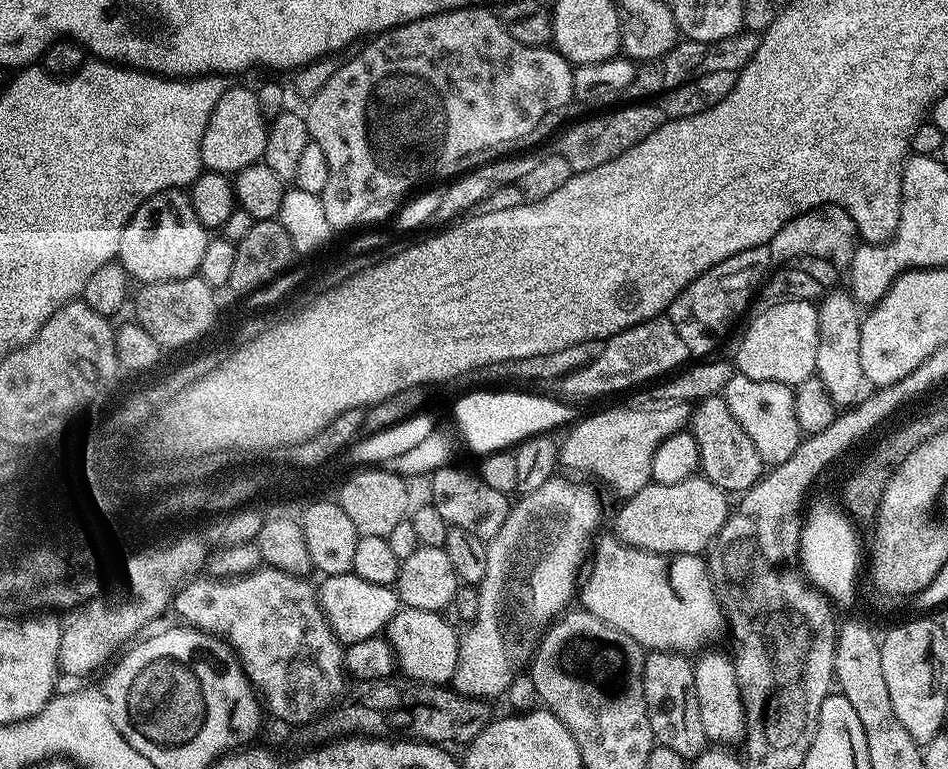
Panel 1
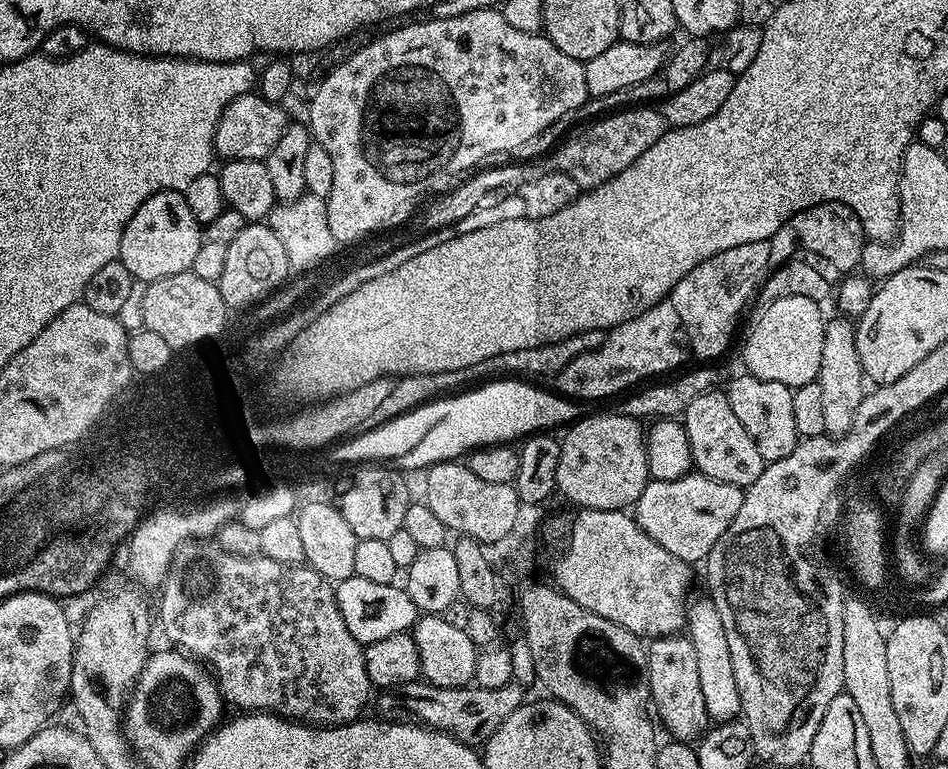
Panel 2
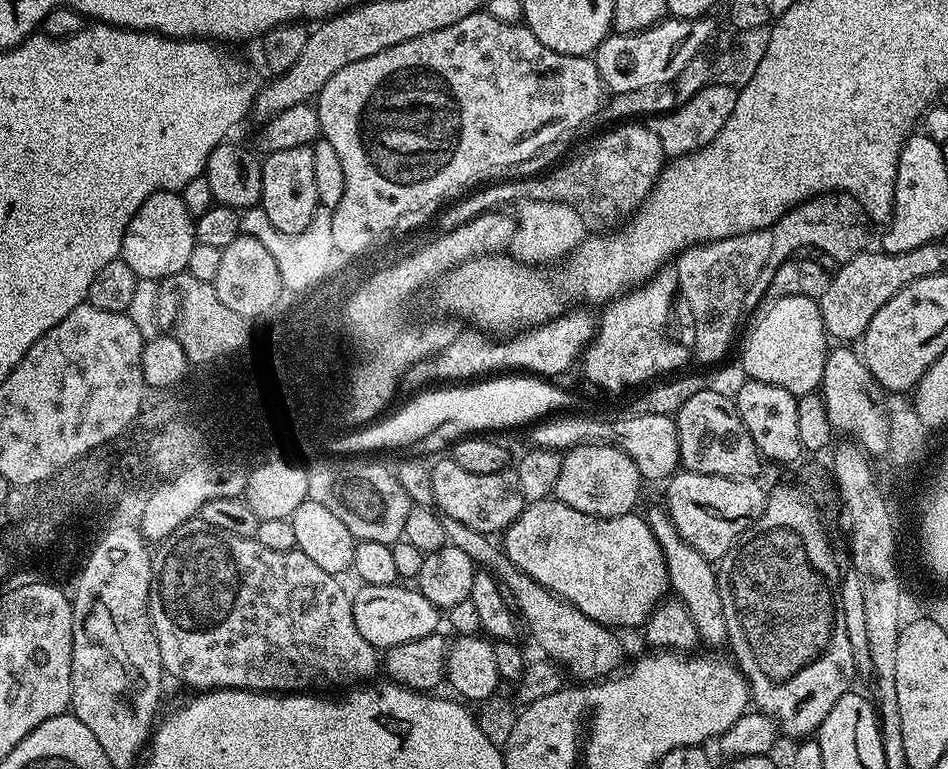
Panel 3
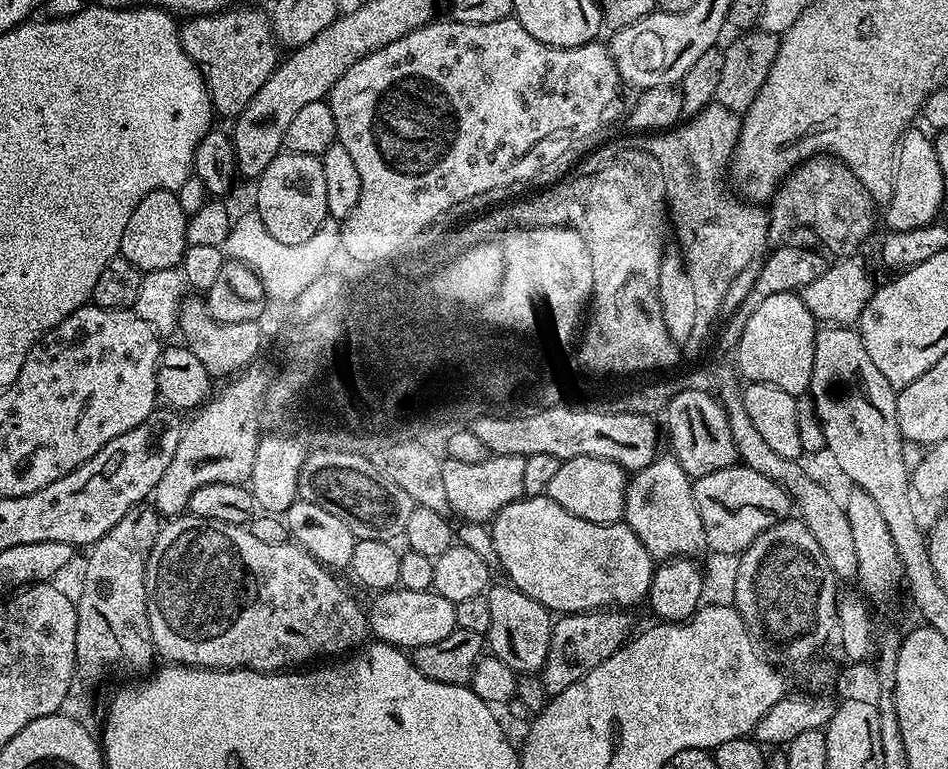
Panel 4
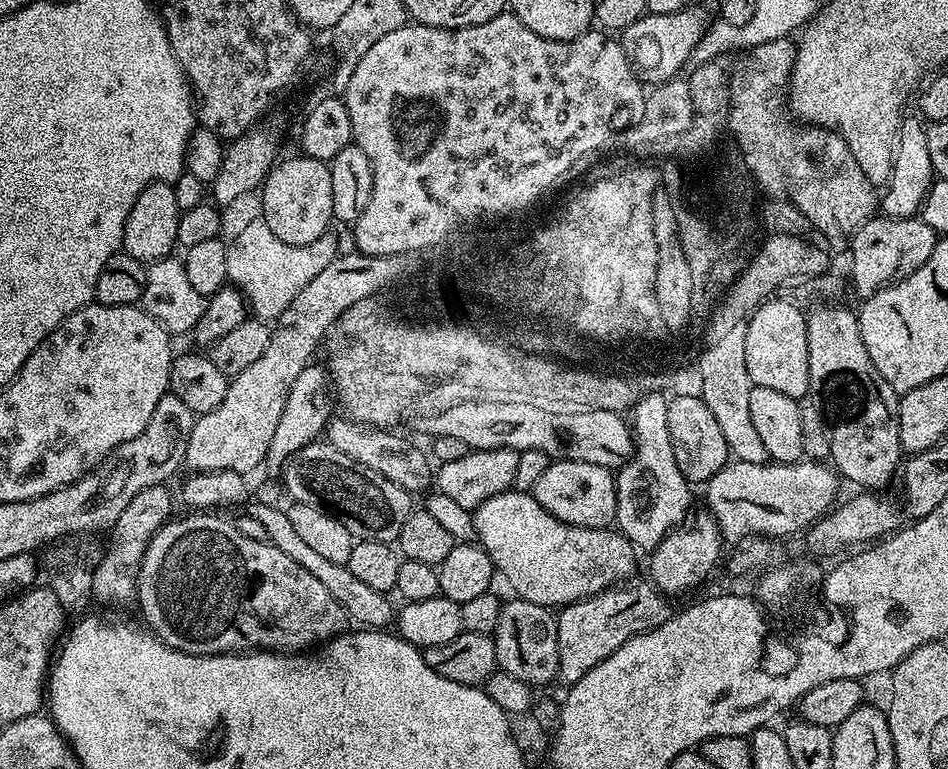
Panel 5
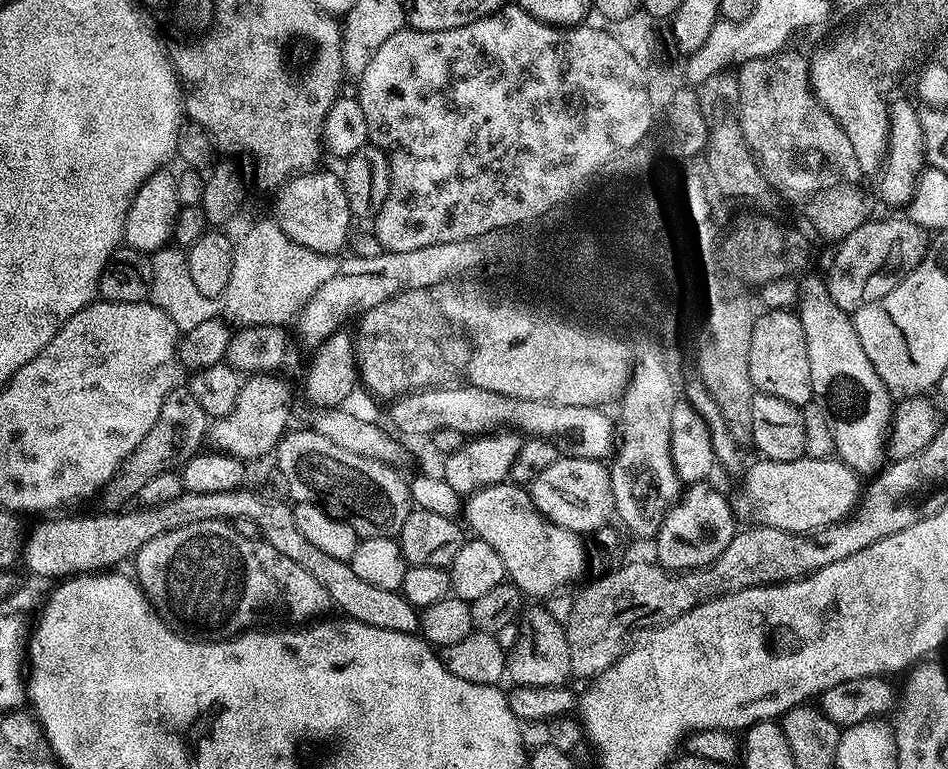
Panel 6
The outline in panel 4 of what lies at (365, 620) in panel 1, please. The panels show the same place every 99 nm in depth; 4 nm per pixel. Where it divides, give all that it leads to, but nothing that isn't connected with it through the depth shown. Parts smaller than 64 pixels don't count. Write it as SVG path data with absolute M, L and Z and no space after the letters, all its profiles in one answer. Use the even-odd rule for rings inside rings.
M397 587L379 593L375 597L372 609L367 609L368 626L371 635L377 641L395 644L401 650L415 650L430 646L430 642L442 642L456 629L456 606L437 592L415 592Z

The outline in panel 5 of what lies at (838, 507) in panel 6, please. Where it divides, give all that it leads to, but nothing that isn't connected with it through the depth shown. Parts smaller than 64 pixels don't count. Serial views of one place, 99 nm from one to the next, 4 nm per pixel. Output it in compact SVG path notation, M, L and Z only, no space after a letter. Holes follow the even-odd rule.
M738 460L725 464L721 472L711 476L703 491L705 490L704 496L708 499L707 511L711 512L713 518L718 522L721 537L725 541L739 542L749 538L788 536L791 532L801 531L800 533L803 533L811 528L837 503L836 480L838 481L837 473L824 462L755 464Z

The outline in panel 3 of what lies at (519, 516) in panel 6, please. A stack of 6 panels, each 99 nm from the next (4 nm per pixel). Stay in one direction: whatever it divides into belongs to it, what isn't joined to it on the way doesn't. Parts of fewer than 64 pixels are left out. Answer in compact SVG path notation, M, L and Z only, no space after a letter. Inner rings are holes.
M555 498L533 500L525 507L523 514L502 533L502 547L510 562L518 566L518 570L530 574L534 582L555 596L561 596L592 620L616 630L639 629L656 605L665 599L670 585L664 555L648 521L643 515L636 515L635 511L630 511L624 516L600 518L582 514L582 510L574 510Z

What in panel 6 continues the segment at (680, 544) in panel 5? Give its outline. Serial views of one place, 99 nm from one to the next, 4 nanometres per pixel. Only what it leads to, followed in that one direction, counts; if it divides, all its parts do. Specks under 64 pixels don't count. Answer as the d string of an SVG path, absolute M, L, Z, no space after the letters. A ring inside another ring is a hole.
M701 482L687 485L680 493L680 499L666 514L662 526L656 531L655 559L661 566L673 572L687 572L689 568L705 568L736 537L738 525L732 513L732 504L712 485Z

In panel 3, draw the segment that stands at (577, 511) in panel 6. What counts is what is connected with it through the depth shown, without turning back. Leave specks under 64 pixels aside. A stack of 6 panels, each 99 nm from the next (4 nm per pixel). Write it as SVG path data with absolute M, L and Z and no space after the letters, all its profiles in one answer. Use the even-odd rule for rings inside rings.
M585 442L576 448L567 449L563 458L555 499L574 510L582 510L582 514L600 518L624 516L637 507L636 499L640 496L640 484L642 485L640 471L615 444Z

